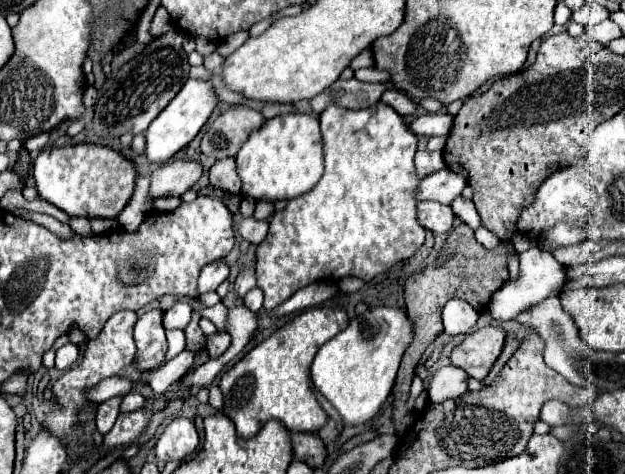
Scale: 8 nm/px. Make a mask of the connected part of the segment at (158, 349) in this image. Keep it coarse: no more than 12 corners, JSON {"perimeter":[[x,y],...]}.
{"perimeter":[[162,310],[138,318],[134,366],[146,372],[164,362],[168,342]]}

